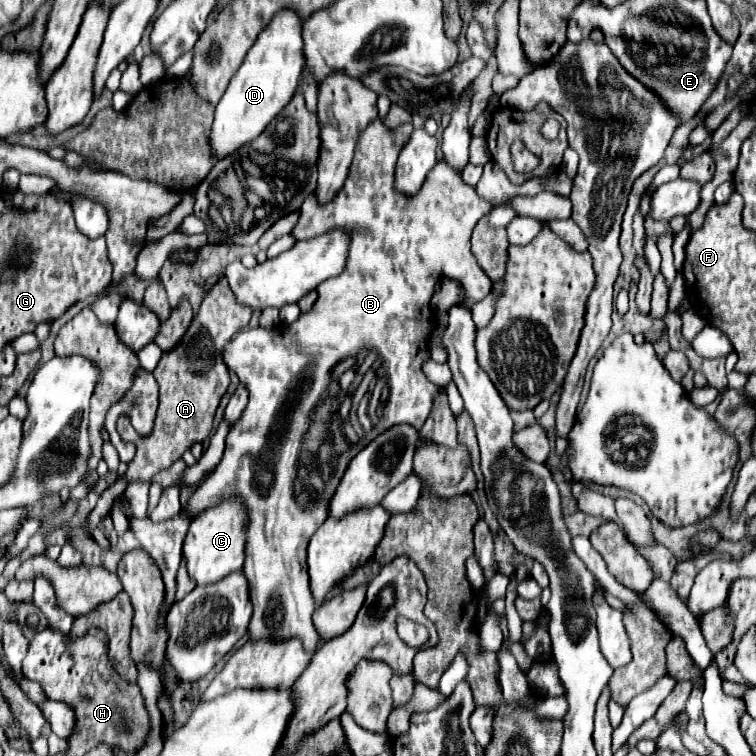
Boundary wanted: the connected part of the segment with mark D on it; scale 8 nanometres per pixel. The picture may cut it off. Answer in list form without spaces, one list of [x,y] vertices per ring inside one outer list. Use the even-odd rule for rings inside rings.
[[[280,11],[268,23],[268,27],[258,35],[256,43],[244,57],[244,63],[230,79],[226,93],[216,105],[214,125],[208,137],[212,161],[224,159],[234,151],[238,151],[244,143],[256,139],[260,131],[264,131],[264,127],[288,105],[288,101],[292,99],[298,87],[302,65],[304,65],[300,31],[302,31],[302,23],[296,17],[296,13]]]

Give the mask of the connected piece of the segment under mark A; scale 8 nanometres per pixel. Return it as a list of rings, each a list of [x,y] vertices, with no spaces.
[[[224,277],[218,279],[218,283],[212,285],[212,289],[206,293],[198,313],[194,315],[180,343],[174,349],[162,353],[162,359],[154,369],[154,377],[160,385],[160,405],[152,435],[138,437],[136,441],[138,451],[136,457],[132,459],[132,465],[128,465],[128,471],[124,476],[118,478],[100,495],[96,507],[86,515],[88,533],[92,533],[100,519],[110,513],[113,500],[124,492],[132,479],[150,481],[158,471],[178,461],[182,453],[192,447],[194,441],[204,441],[210,435],[216,407],[230,385],[230,373],[228,365],[224,363],[222,351],[226,343],[248,325],[250,313],[252,313],[250,307],[242,307],[236,303]]]

